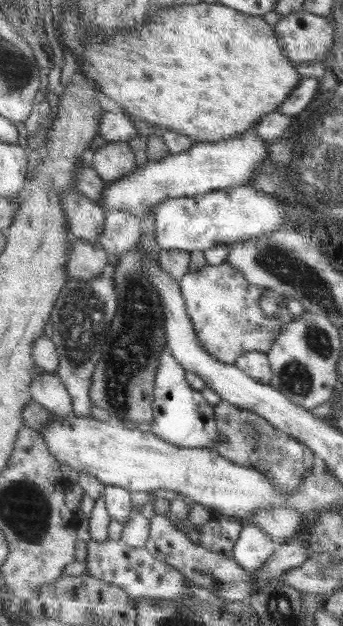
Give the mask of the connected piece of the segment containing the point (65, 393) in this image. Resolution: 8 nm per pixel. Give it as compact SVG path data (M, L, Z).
M40 372L39 376L31 378L30 392L35 402L53 414L65 417L71 416L74 412L69 390L57 374Z

